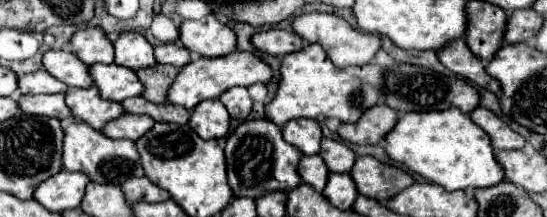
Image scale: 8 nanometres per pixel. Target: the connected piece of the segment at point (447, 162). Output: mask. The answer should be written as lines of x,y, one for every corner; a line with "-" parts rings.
456,107
446,111
404,113
384,141
386,155
392,161
406,165
408,171
422,175
430,183
446,187
446,191
492,187
504,179
504,171
494,159
494,149
486,131

